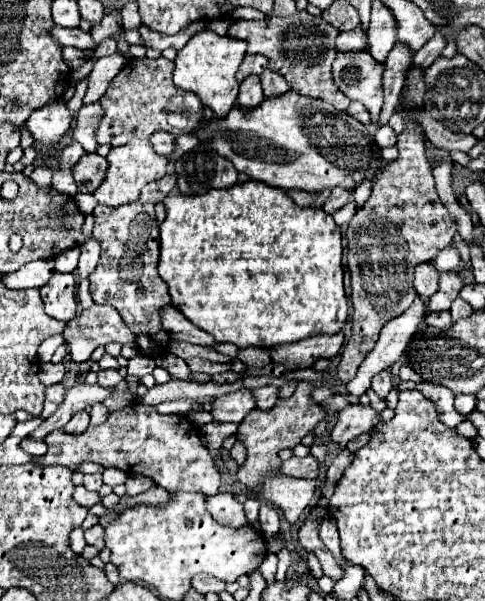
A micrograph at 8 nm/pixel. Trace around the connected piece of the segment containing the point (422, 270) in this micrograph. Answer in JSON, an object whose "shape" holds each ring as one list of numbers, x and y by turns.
{"shape":[[421,262,421,266,417,266,415,270,415,290,421,298,429,298,437,292,439,286,439,272,435,268,435,264,431,262]]}

